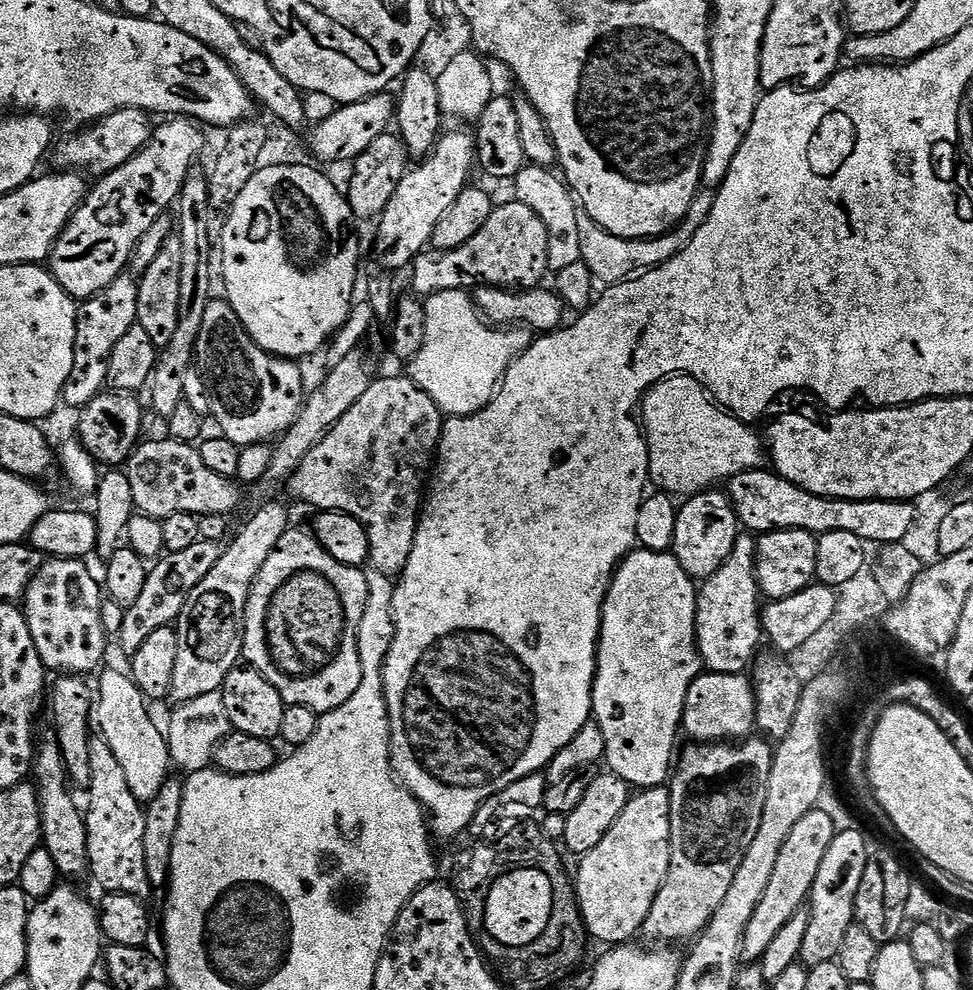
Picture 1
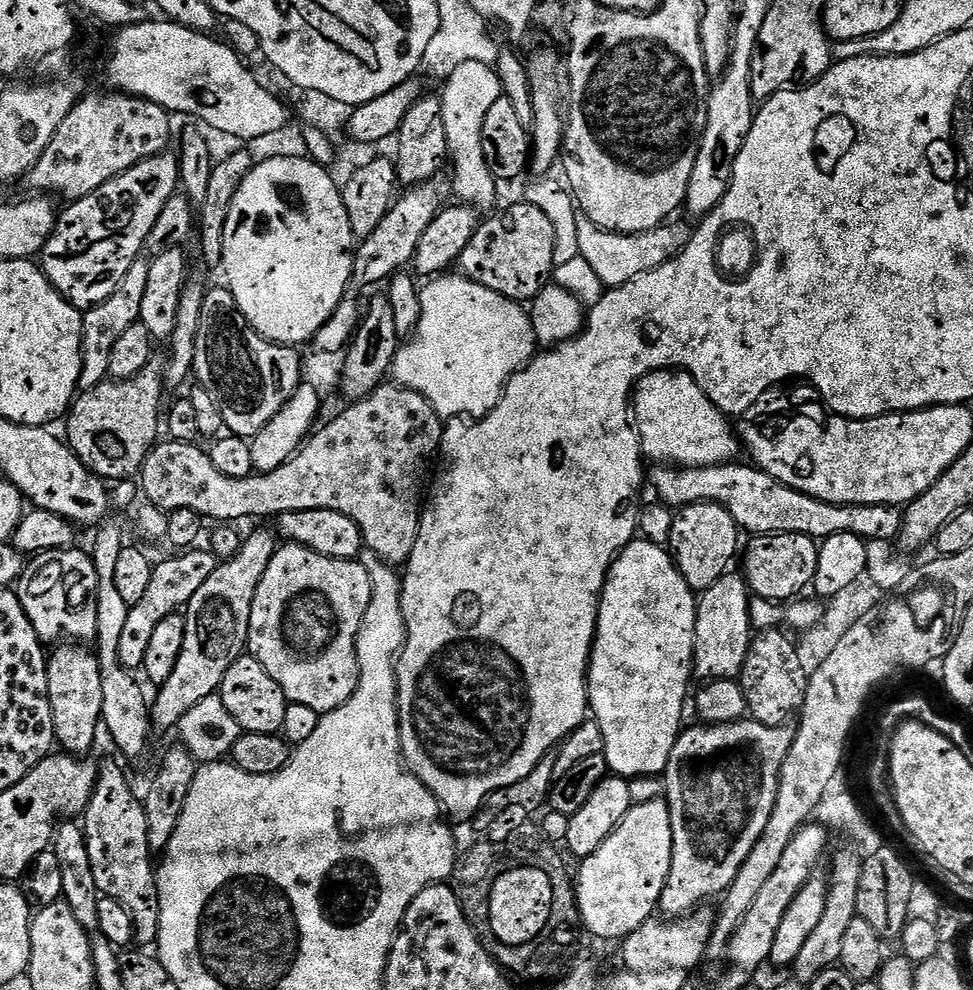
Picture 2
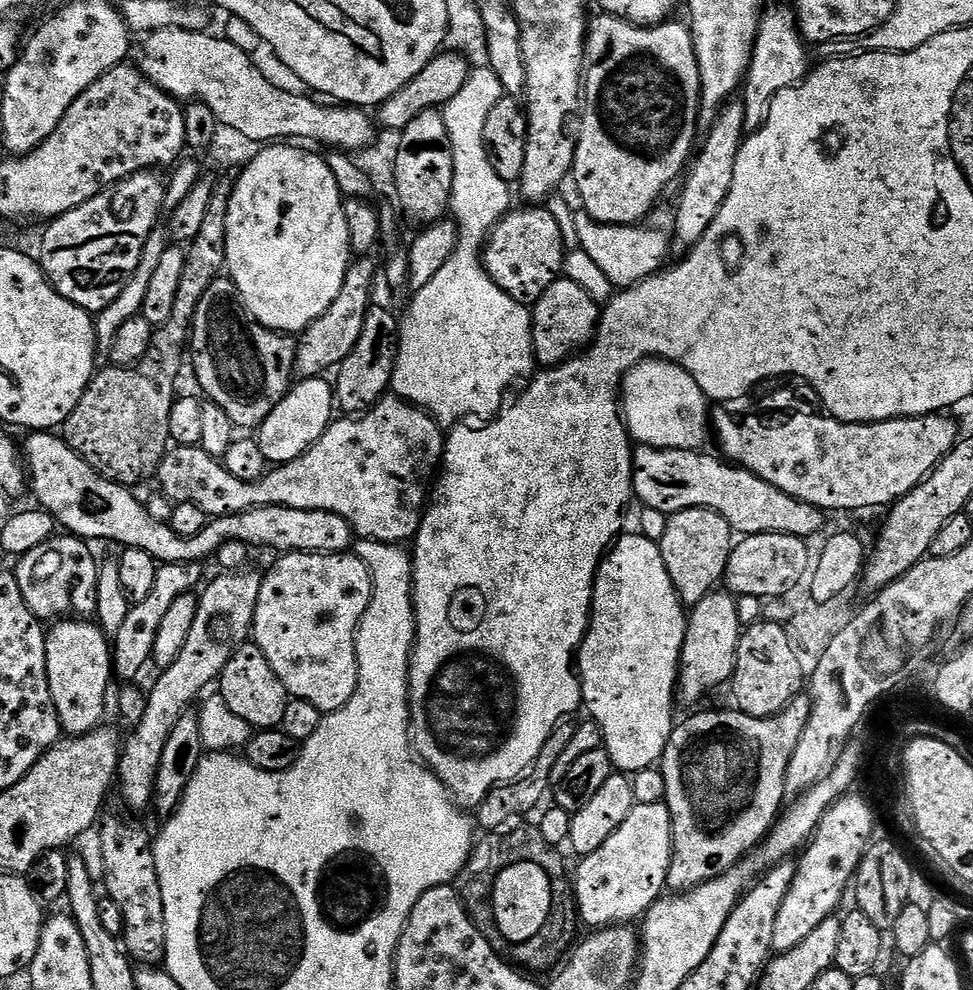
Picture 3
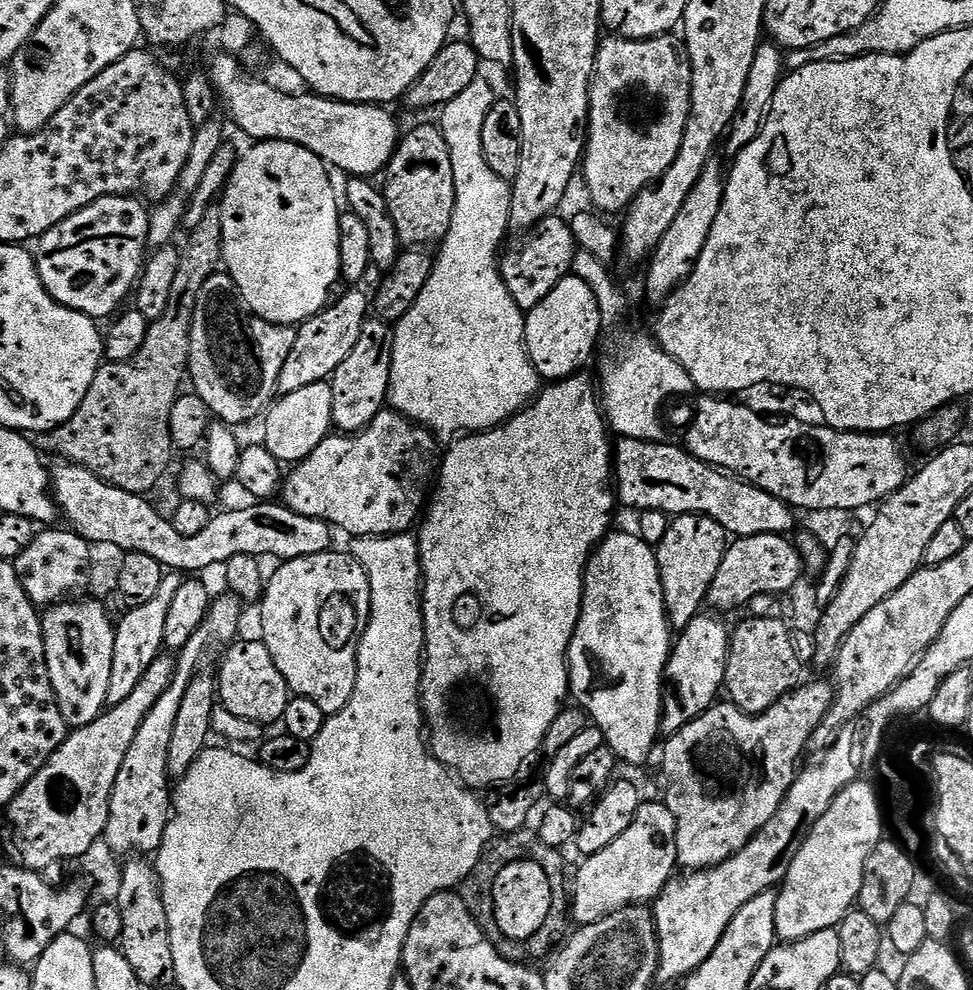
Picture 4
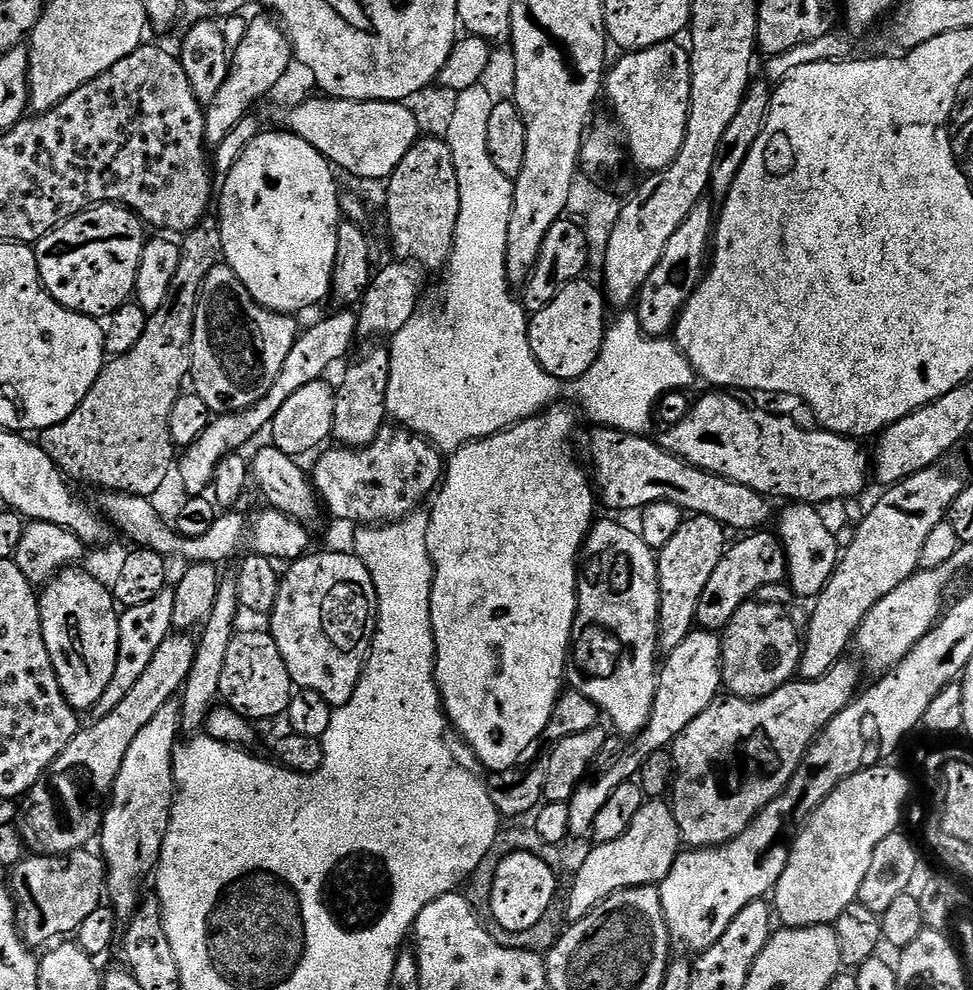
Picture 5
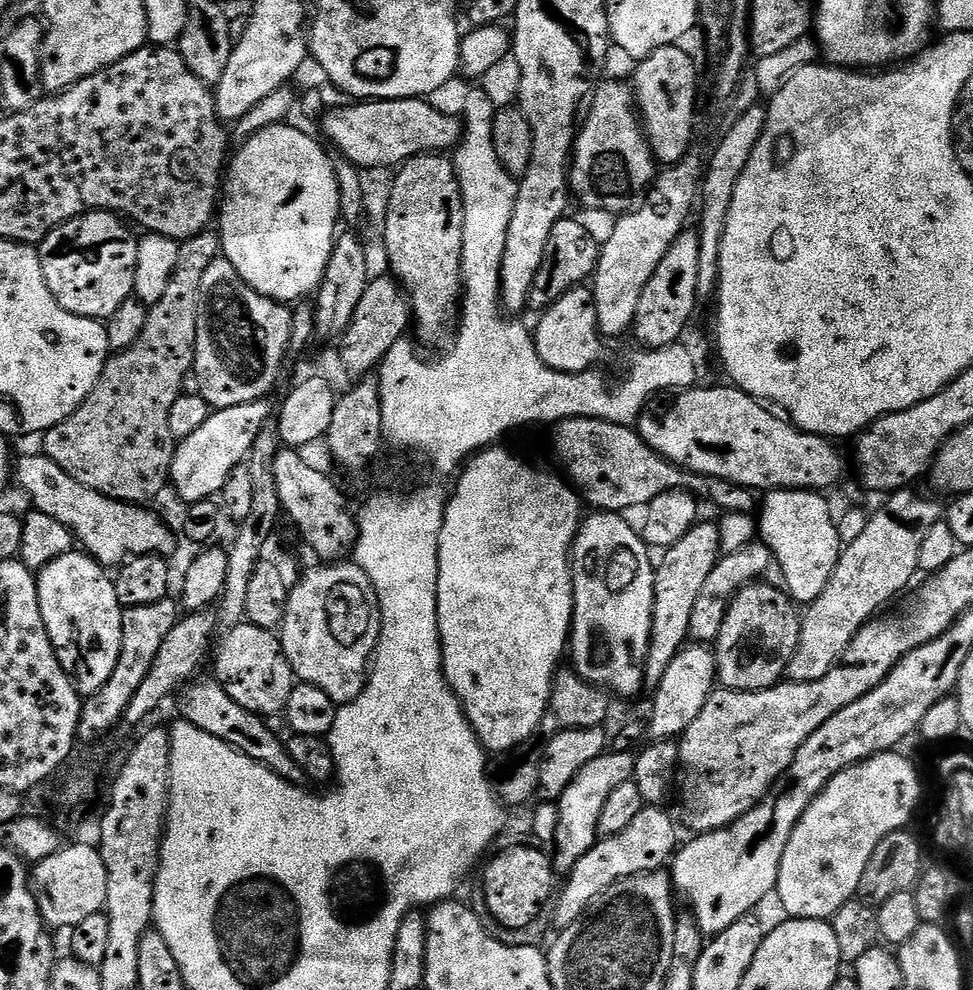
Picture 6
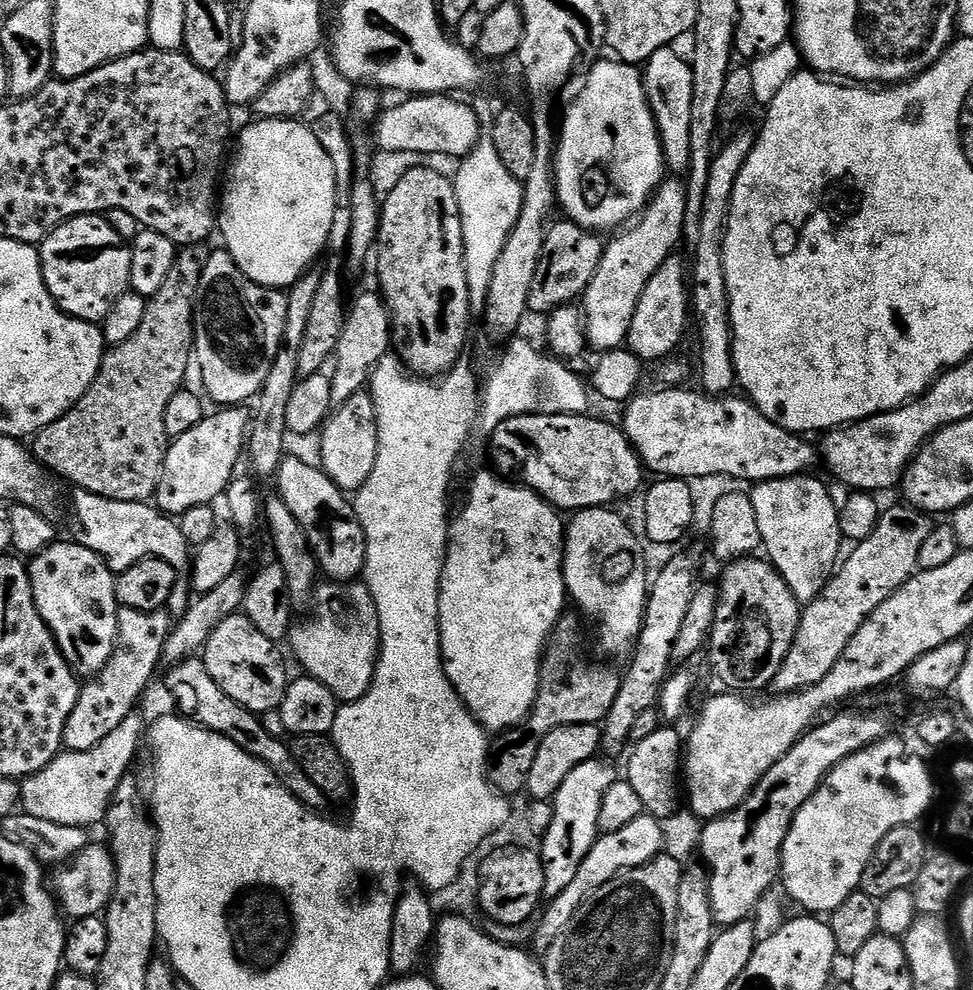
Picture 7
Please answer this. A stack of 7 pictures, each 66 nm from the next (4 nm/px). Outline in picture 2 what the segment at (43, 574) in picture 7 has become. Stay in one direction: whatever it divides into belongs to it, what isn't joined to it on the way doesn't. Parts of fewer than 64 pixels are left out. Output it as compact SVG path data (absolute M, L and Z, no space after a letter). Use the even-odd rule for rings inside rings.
M60 646L56 653L48 656L48 697L50 698L50 714L54 718L54 730L56 731L56 744L67 755L84 758L96 744L96 727L101 727L103 714L102 698L102 674L99 672L97 657L87 652L84 646Z

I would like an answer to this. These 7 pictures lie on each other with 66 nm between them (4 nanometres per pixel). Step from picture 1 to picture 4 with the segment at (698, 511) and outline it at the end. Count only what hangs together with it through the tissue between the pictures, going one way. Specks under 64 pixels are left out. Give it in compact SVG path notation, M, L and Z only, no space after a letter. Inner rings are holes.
M677 516L669 523L666 538L655 545L654 551L662 582L664 609L673 629L690 626L692 619L701 615L710 582L714 582L714 574L718 574L718 566L722 566L729 543L726 529L709 516Z

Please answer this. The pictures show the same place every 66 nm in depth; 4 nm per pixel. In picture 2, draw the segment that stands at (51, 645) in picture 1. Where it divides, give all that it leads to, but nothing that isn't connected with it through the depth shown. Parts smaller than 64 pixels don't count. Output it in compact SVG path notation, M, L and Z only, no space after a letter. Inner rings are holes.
M73 546L35 553L25 563L14 591L40 641L48 646L56 646L61 642L95 641L98 582L93 557L87 551L84 553L80 546Z

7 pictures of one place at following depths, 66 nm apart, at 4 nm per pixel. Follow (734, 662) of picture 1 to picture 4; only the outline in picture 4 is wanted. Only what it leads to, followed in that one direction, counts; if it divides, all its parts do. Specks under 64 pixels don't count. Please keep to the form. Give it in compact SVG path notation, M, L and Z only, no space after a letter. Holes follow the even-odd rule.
M701 614L693 618L690 626L686 626L679 633L672 645L672 653L668 655L664 709L660 715L661 737L678 734L678 730L682 730L683 726L712 707L719 697L718 692L721 693L723 689L730 628L720 621L723 619L719 615L708 615L712 616Z

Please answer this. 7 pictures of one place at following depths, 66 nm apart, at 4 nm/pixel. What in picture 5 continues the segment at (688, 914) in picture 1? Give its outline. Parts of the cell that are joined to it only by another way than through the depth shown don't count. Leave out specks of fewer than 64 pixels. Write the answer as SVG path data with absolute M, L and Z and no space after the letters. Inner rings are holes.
M848 659L839 660L817 680L793 678L774 690L774 694L763 696L761 700L744 700L731 694L721 695L682 730L670 749L671 771L674 773L671 777L670 803L678 822L681 841L689 849L716 848L730 842L738 834L742 834L742 830L746 830L746 826L754 822L757 814L787 786L794 770L798 770L802 758L808 753L809 746L822 729L846 705L852 703L861 687L861 665L855 659Z

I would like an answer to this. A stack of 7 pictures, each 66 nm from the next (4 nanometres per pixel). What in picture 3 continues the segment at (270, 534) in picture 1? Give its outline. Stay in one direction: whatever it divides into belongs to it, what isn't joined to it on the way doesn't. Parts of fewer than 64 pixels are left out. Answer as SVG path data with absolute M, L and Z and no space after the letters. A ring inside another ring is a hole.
M225 571L208 589L205 587L199 593L194 626L190 626L190 638L186 638L182 654L178 654L174 666L159 673L156 685L147 689L145 713L131 729L132 737L123 741L118 773L118 792L120 788L125 802L136 812L153 807L158 762L162 762L162 749L170 739L170 730L178 726L181 718L191 709L188 707L196 699L201 699L200 691L207 684L215 685L219 681L220 673L230 658L249 639L262 579L261 573L250 571Z

